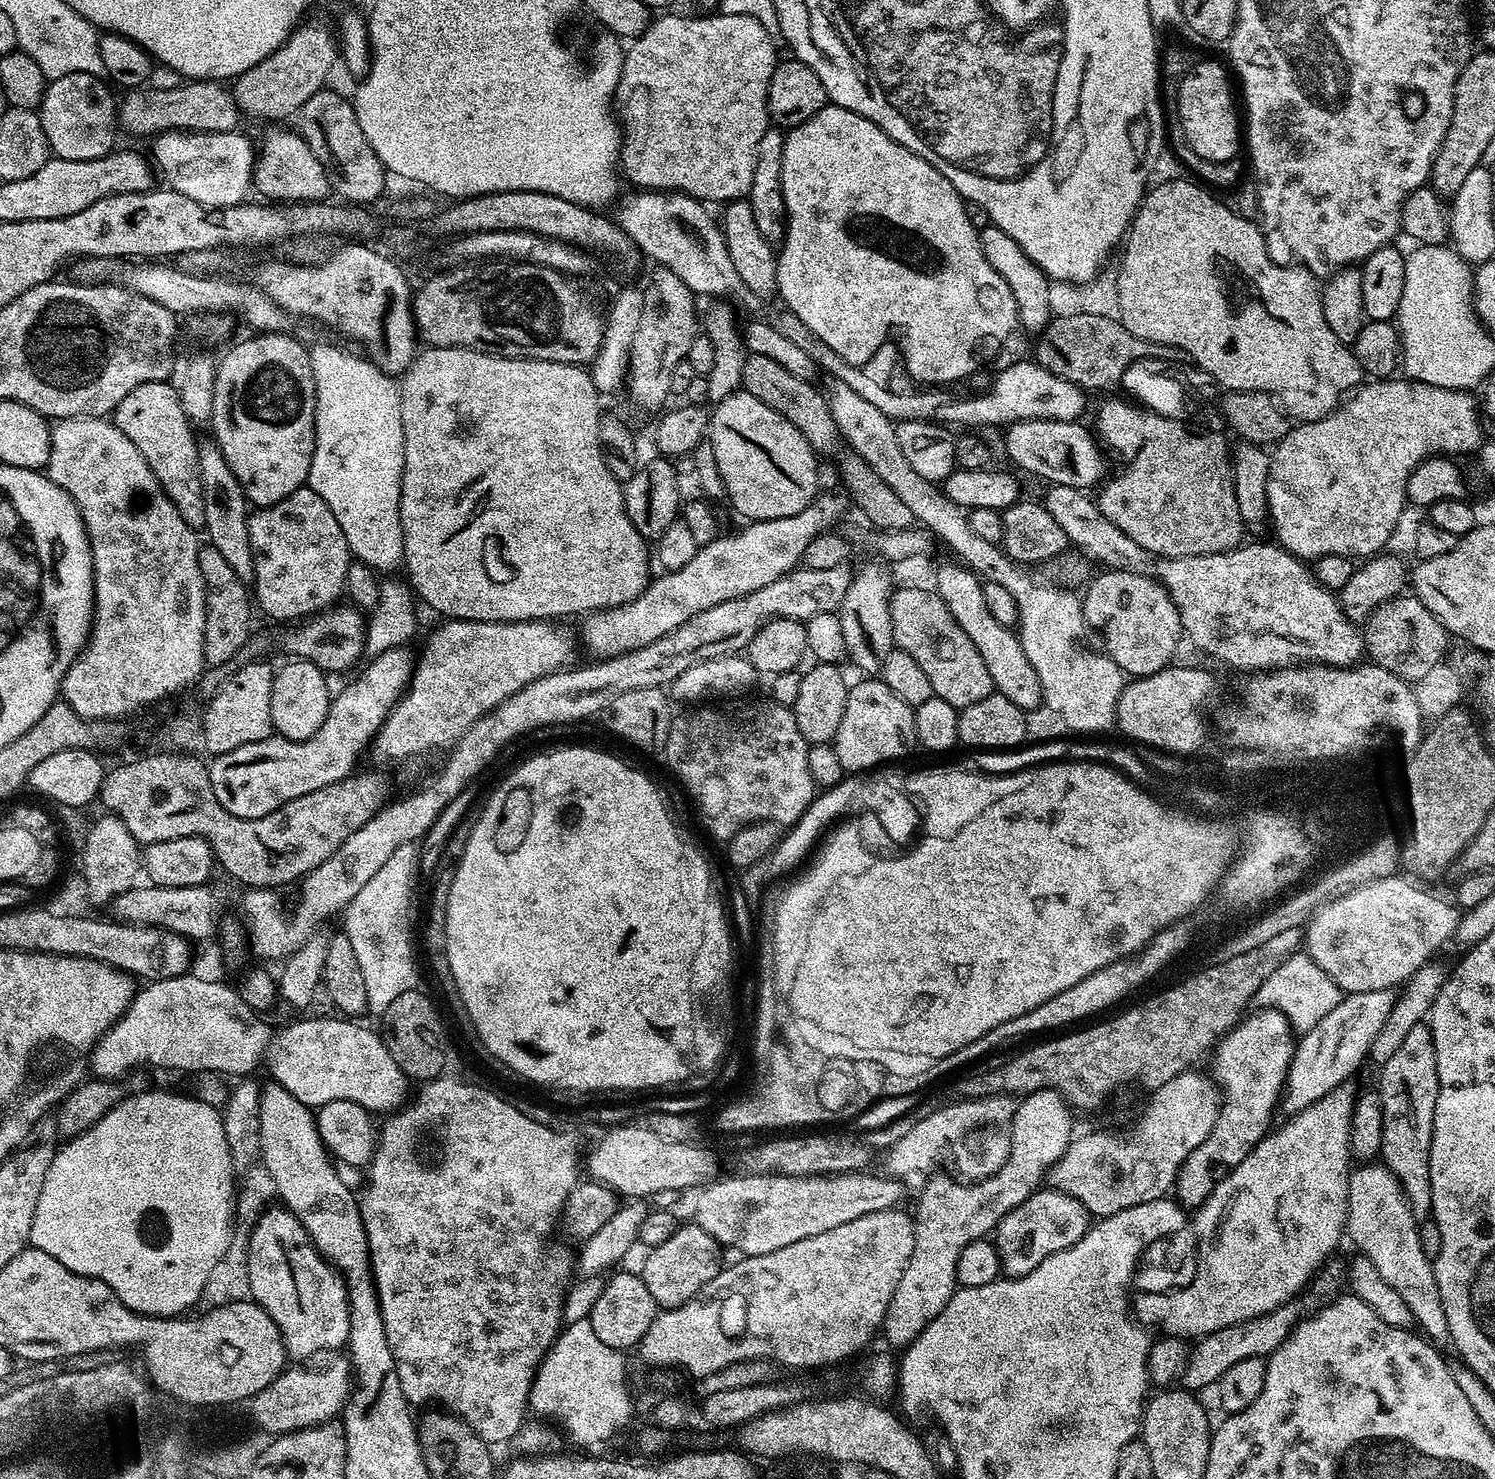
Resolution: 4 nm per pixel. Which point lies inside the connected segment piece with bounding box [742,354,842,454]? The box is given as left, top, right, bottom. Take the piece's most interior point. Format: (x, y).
(798, 400)

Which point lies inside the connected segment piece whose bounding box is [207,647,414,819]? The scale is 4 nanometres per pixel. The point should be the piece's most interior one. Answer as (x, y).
(258, 778)

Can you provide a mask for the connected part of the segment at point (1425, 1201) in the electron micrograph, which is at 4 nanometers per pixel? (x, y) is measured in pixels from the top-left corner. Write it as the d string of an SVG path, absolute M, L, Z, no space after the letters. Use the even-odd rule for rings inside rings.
M1427 1023L1414 1026L1406 1038L1402 1038L1402 1046L1390 1054L1390 1058L1379 1069L1380 1085L1378 1091L1381 1098L1382 1114L1384 1115L1384 1129L1382 1130L1379 1159L1384 1167L1388 1168L1394 1178L1402 1186L1409 1204L1412 1205L1412 1214L1417 1221L1429 1219L1432 1211L1432 1195L1430 1194L1430 1142L1434 1130L1434 1106L1438 1102L1438 1058L1434 1054L1434 1038L1431 1027Z

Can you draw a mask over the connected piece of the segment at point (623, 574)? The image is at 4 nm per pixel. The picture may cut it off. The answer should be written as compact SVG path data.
M428 346L428 347L425 347L425 348L424 348L424 349L423 349L423 350L420 350L420 351L417 351L417 354L416 354L416 358L415 358L415 360L413 360L413 362L412 362L412 365L411 365L411 366L410 366L410 367L409 367L409 368L407 368L407 369L406 369L406 371L404 371L404 372L403 372L403 373L402 373L402 379L401 379L401 380L400 380L400 381L399 381L399 386L400 386L400 401L401 401L401 402L402 402L402 438L403 438L403 439L404 439L404 473L403 473L403 474L402 474L402 490L401 490L401 491L400 491L400 521L401 521L401 522L402 522L402 542L403 542L403 543L404 543L404 559L403 559L403 561L402 561L402 568L403 568L403 571L405 571L405 570L406 570L406 571L408 571L408 577L406 577L406 580L407 580L407 583L408 583L408 584L409 584L409 585L410 585L410 588L411 588L411 591L412 591L412 592L413 592L413 593L415 593L415 595L416 595L416 596L417 596L417 597L418 597L418 600L421 600L421 602L422 602L422 603L424 603L424 604L429 604L429 606L430 606L430 607L432 607L432 608L433 608L433 610L434 610L434 611L436 611L436 612L441 612L441 614L442 614L442 615L441 615L441 617L444 617L444 618L447 618L447 619L449 619L449 620L477 620L477 621L478 621L478 622L490 622L490 623L491 623L491 624L519 624L519 623L521 623L521 622L527 622L527 621L530 621L530 620L547 620L547 621L549 621L549 622L556 622L556 621L559 621L559 620L560 620L560 619L561 619L561 618L560 618L560 617L559 617L559 616L577 616L577 618L580 618L580 617L583 617L583 616L584 616L584 615L585 615L585 614L591 614L591 613L593 613L593 612L598 612L598 611L600 611L600 609L602 609L602 608L617 608L617 607L618 607L618 606L622 606L622 605L623 605L623 604L629 604L629 602L631 602L631 600L636 600L636 599L637 599L637 598L638 598L638 597L640 597L640 595L642 595L642 593L643 593L643 592L644 592L644 591L646 591L646 589L647 589L647 588L648 588L648 586L649 586L649 583L650 583L650 575L649 575L649 576L648 576L648 556L649 556L649 560L650 560L650 544L649 544L649 541L648 541L648 540L647 540L647 539L646 539L646 537L645 537L645 536L644 536L644 535L643 535L643 534L641 534L641 532L639 532L639 530L637 530L637 528L636 528L636 527L635 527L635 526L634 526L634 522L630 522L630 518L629 518L629 517L628 517L628 511L627 511L627 510L626 510L626 506L625 506L625 505L624 505L624 489L623 489L623 487L622 487L622 484L621 484L621 481L618 481L618 480L616 480L616 479L615 479L615 478L614 478L614 474L610 474L610 466L606 466L606 458L605 458L605 457L604 457L604 447L602 447L602 445L601 445L601 444L600 444L600 421L601 421L601 419L602 419L602 413L600 413L600 400L602 400L602 396L601 396L601 393L599 393L599 392L597 392L597 390L596 390L596 387L595 387L595 386L594 386L594 382L593 382L593 381L592 381L592 377L591 377L591 375L589 375L589 373L588 373L588 372L587 372L587 371L585 371L585 369L584 369L584 368L583 368L583 367L581 367L581 365L579 365L579 364L563 364L563 363L562 363L562 362L546 362L546 361L545 361L545 360L521 360L521 359L519 359L519 358L513 358L513 357L510 357L510 356L494 356L494 355L492 355L492 353L491 353L491 352L475 352L475 351L474 351L474 349L473 349L473 348L433 348L433 347L431 347L431 346Z

